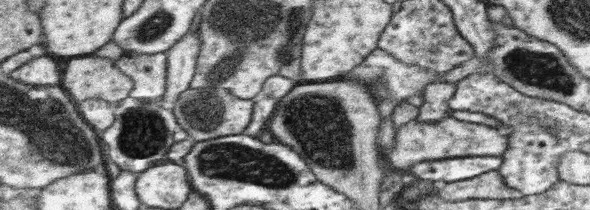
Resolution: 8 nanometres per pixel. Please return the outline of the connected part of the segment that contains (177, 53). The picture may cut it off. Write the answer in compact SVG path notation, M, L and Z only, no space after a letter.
M198 29L184 35L168 56L168 88L161 102L176 102L184 90L191 87L194 80L198 55L200 55L201 38Z

